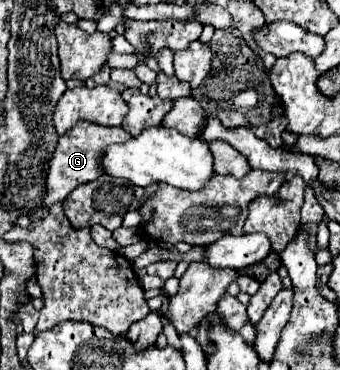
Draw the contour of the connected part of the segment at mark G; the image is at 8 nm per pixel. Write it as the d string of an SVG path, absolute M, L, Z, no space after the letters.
M78 122L70 134L64 134L58 140L54 158L50 160L50 170L48 170L48 178L46 178L46 198L44 204L48 208L52 208L54 204L64 202L66 196L70 196L70 192L80 186L86 184L90 180L96 180L98 176L102 176L102 166L98 166L98 158L102 156L102 150L106 150L106 146L114 144L114 142L126 142L132 136L126 134L126 130L122 128L106 128L106 126L98 126L92 122Z

